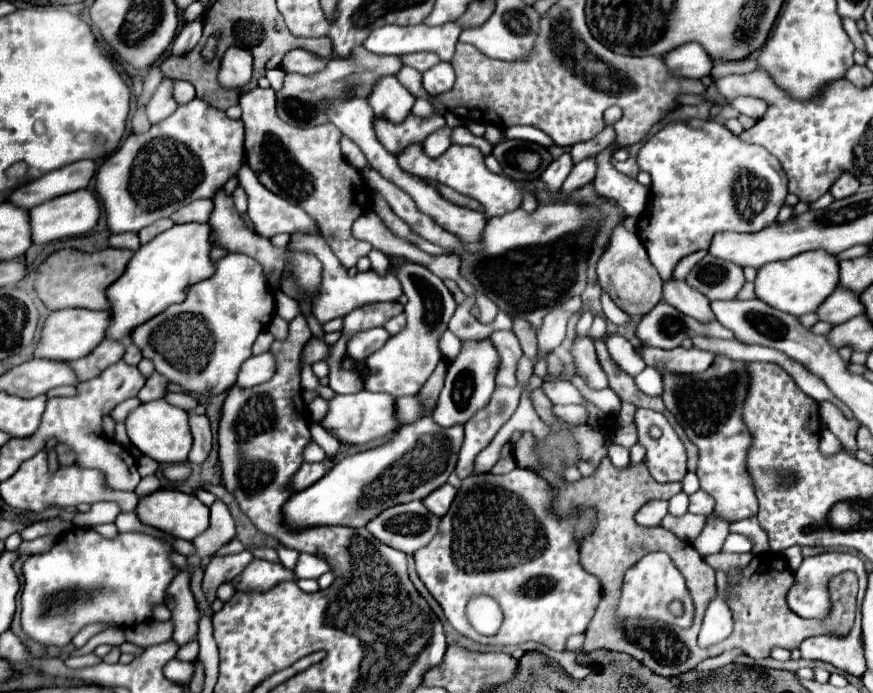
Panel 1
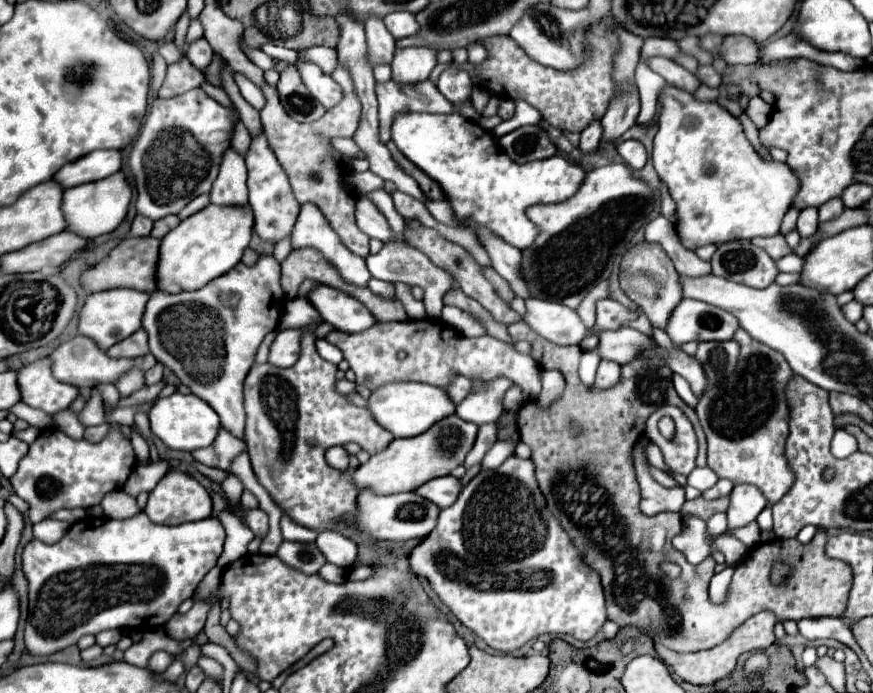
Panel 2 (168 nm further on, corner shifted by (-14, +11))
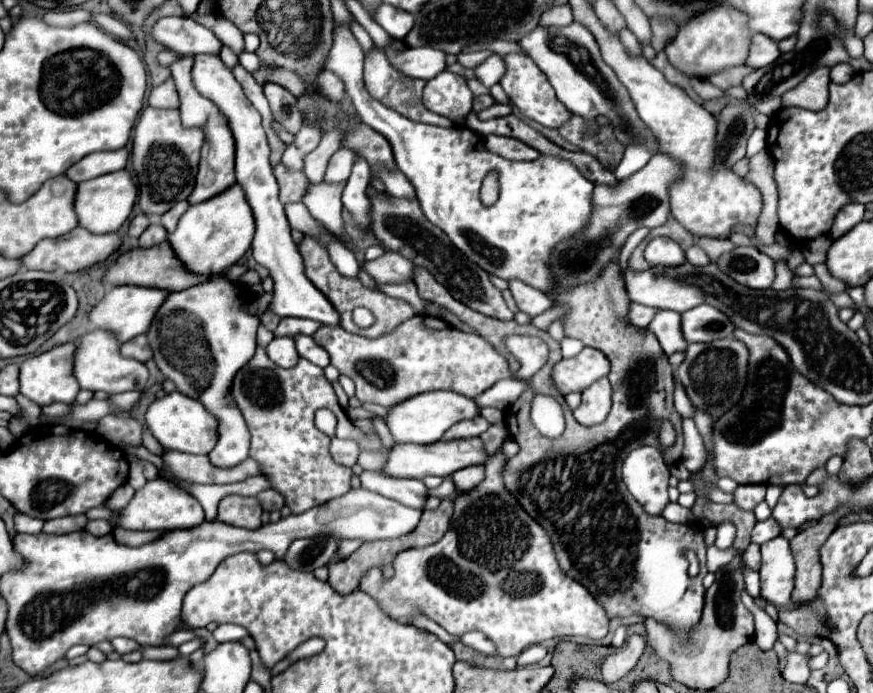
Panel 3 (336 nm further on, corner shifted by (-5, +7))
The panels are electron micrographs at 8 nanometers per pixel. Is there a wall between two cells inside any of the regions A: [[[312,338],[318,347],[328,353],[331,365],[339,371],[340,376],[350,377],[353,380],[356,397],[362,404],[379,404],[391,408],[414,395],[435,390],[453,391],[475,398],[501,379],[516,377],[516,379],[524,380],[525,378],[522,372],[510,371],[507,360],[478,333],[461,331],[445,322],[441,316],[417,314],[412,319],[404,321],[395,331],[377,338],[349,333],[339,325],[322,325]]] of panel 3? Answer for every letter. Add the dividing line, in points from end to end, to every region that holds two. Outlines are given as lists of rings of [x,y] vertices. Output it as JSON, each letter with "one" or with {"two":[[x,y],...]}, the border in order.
{"A":"one"}

